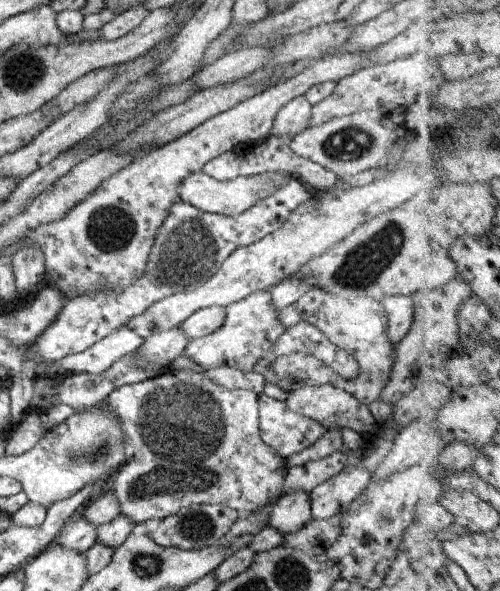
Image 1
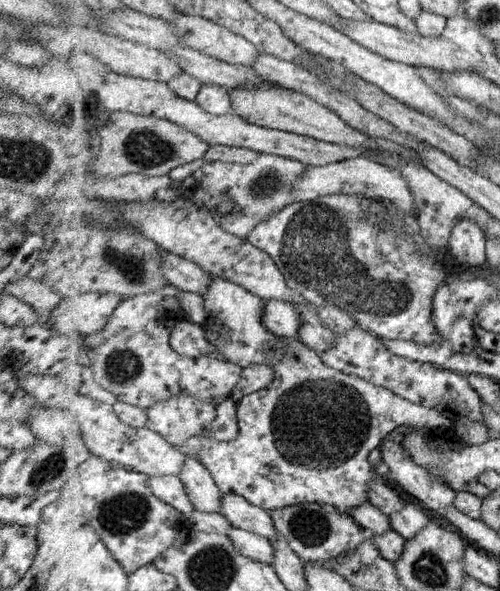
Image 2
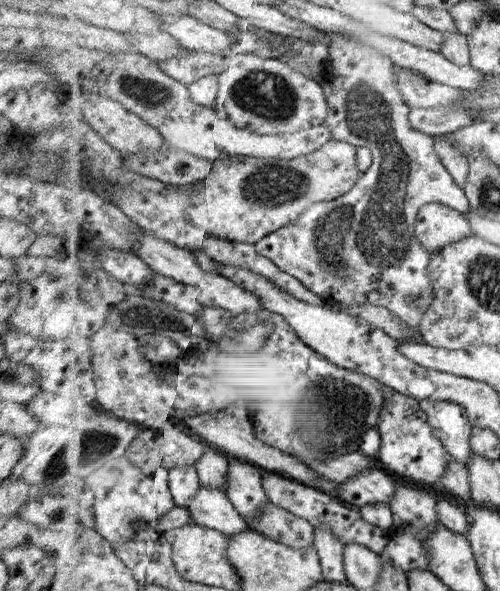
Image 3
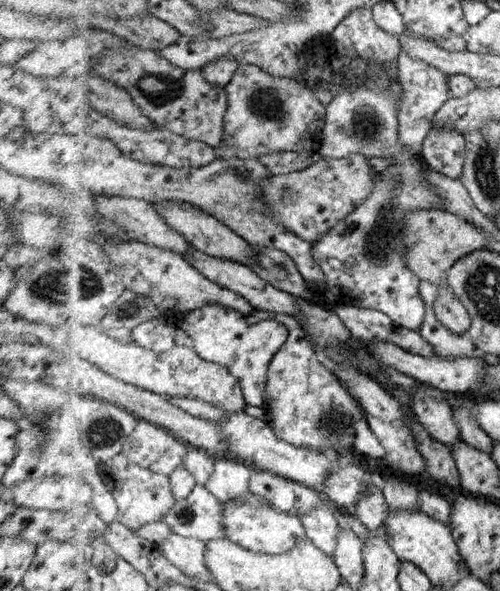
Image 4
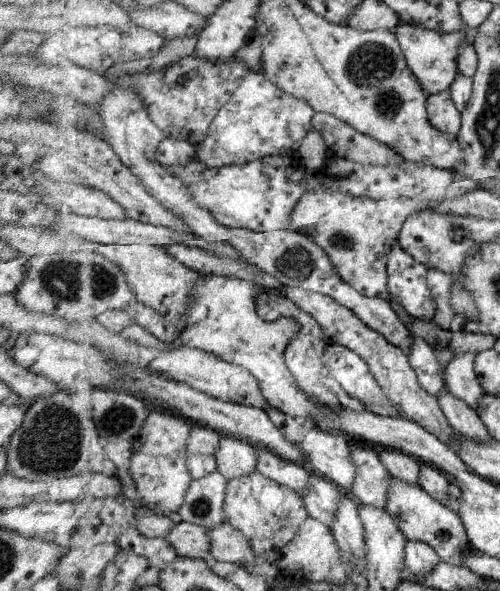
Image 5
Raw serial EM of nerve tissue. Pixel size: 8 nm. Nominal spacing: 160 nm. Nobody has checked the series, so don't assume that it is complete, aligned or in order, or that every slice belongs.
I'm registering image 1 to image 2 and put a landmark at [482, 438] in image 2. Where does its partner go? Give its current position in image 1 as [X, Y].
[19, 443]

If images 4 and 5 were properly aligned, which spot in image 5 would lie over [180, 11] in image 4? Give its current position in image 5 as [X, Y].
[163, 13]

